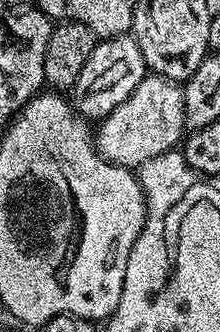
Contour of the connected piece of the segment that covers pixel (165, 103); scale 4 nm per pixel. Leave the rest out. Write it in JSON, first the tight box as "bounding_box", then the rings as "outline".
{"bounding_box":[95,73,186,167],"outline":[[[150,73],[138,84],[135,92],[123,100],[123,104],[116,106],[106,118],[100,119],[98,126],[101,127],[95,130],[97,151],[116,166],[139,167],[147,160],[155,160],[155,156],[163,156],[168,150],[178,149],[179,143],[186,137],[184,89],[170,78]]]}

